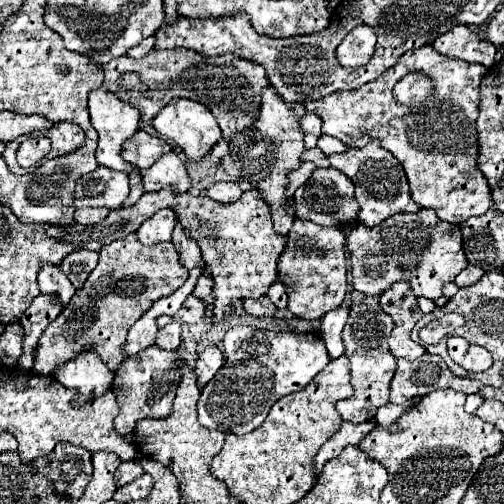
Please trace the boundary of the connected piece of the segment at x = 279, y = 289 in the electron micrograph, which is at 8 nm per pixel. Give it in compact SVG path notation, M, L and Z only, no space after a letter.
M275 281L271 285L271 289L267 291L267 297L275 303L277 309L285 309L287 307L287 293L285 293L285 287L281 281Z

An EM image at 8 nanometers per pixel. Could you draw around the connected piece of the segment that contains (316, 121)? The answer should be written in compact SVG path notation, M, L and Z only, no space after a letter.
M305 113L299 123L305 135L305 149L313 149L317 143L317 137L321 135L321 119L315 113Z

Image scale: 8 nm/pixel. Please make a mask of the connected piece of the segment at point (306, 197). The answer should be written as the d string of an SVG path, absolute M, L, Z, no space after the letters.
M327 167L327 169L317 169L317 173L311 175L311 181L307 181L305 185L301 185L295 195L295 215L299 219L309 219L313 223L319 223L323 227L341 227L347 221L357 221L357 211L359 205L353 197L353 183L349 181L347 175L343 175L341 171Z

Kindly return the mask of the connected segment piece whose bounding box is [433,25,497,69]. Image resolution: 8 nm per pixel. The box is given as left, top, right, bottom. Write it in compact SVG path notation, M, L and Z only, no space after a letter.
M457 25L433 41L433 49L449 59L463 59L469 63L485 65L487 69L495 63L497 47L469 31L465 25Z

